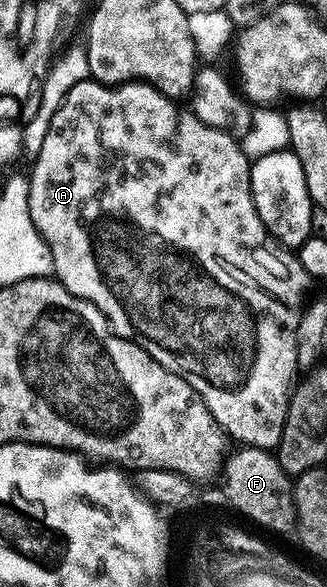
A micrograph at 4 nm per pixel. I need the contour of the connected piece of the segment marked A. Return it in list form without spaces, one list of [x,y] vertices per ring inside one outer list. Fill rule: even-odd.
[[[90,78],[71,86],[55,110],[51,126],[47,126],[43,146],[39,146],[35,154],[34,160],[37,161],[33,164],[33,173],[29,172],[27,176],[31,222],[51,250],[53,276],[66,290],[94,304],[116,335],[125,340],[136,340],[139,347],[147,350],[147,354],[159,362],[159,366],[183,377],[203,398],[226,437],[233,439],[234,436],[238,440],[236,443],[241,446],[273,450],[281,441],[291,393],[299,376],[297,331],[306,303],[305,287],[311,284],[311,278],[307,270],[303,270],[296,255],[273,239],[263,226],[251,194],[251,160],[245,157],[244,150],[237,145],[240,143],[223,130],[215,130],[199,122],[192,110],[185,110],[177,120],[177,108],[173,104],[176,103],[170,97],[144,82],[110,86]]]

